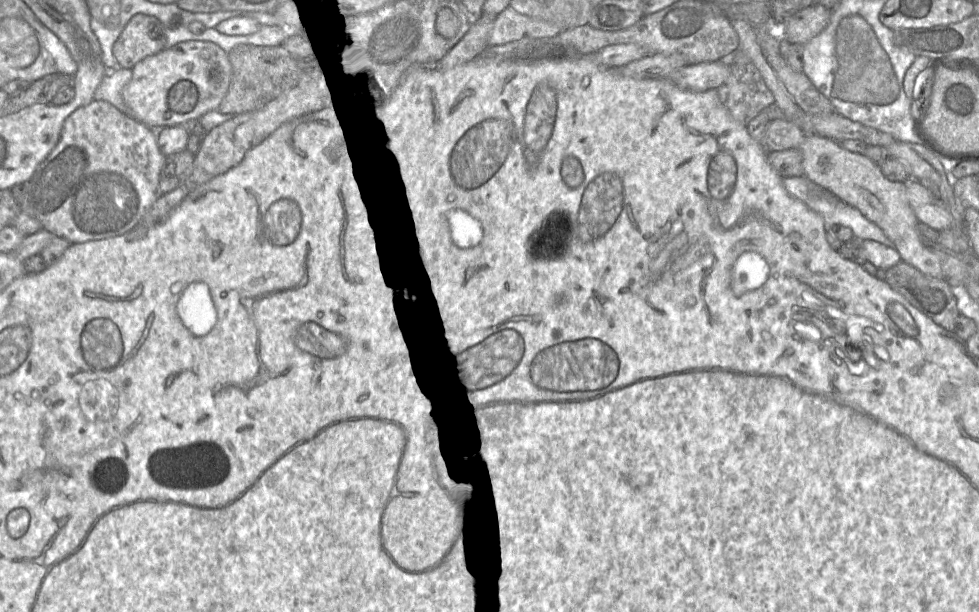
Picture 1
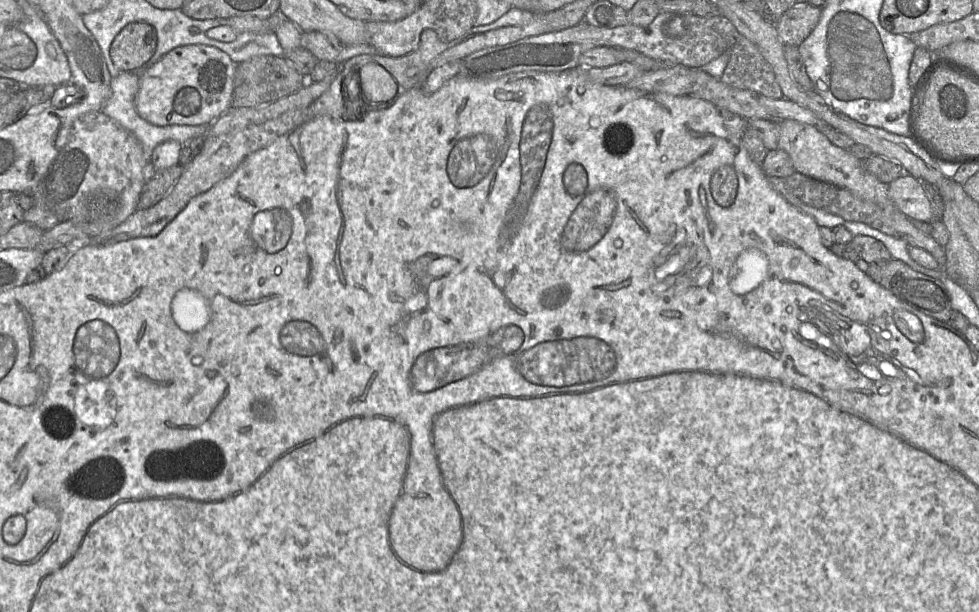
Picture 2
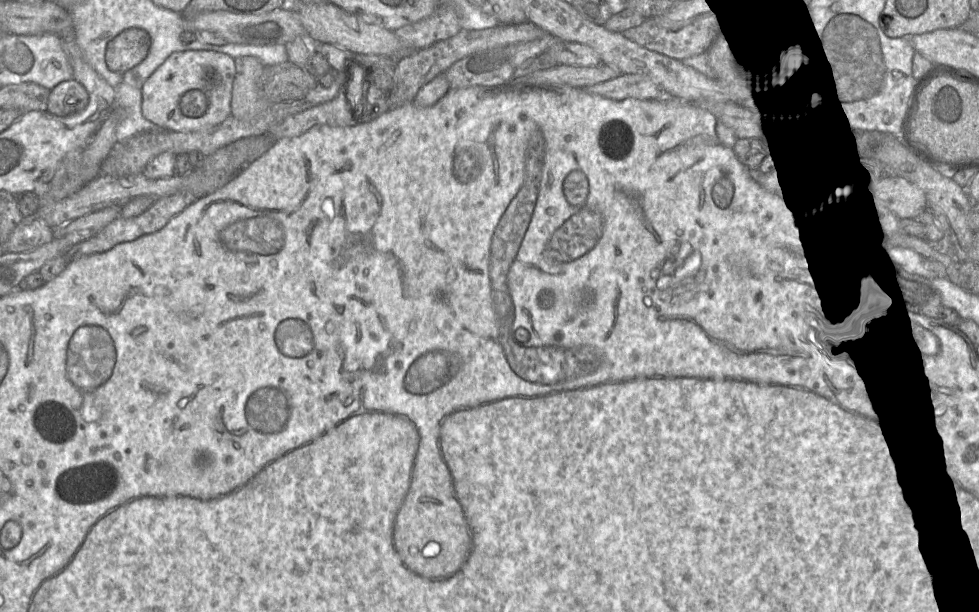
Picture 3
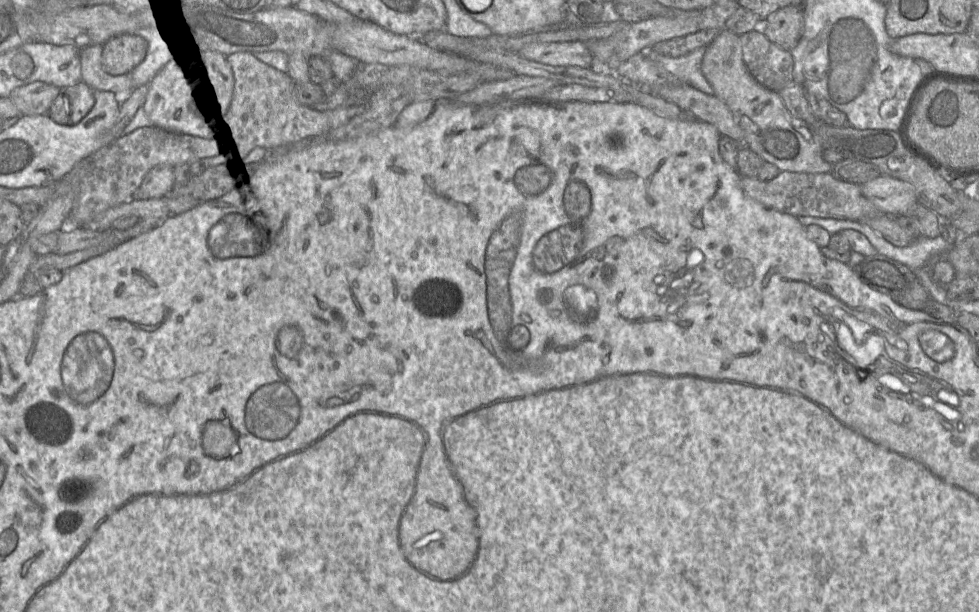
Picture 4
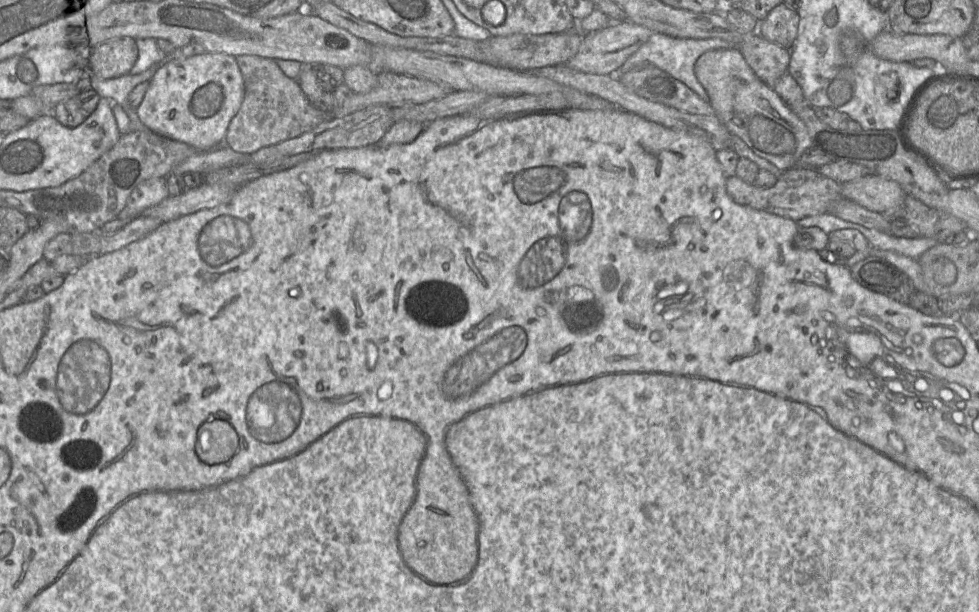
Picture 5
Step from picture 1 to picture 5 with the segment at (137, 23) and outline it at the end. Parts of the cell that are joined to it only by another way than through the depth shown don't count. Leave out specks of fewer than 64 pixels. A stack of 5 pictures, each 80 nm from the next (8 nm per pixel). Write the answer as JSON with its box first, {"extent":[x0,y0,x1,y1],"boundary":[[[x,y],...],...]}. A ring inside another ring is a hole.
{"extent":[89,37,137,78],"boundary":[[[117,37],[89,50],[89,67],[102,76],[114,78],[129,73],[137,58],[137,40]]]}

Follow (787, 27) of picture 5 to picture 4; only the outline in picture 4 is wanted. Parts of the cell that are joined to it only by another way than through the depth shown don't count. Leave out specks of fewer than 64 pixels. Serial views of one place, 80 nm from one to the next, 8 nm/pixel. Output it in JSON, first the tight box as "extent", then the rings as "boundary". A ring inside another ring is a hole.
{"extent":[760,5,804,52],"boundary":[[[791,5],[785,6],[768,15],[760,29],[771,42],[791,52],[804,31],[804,12]]]}

